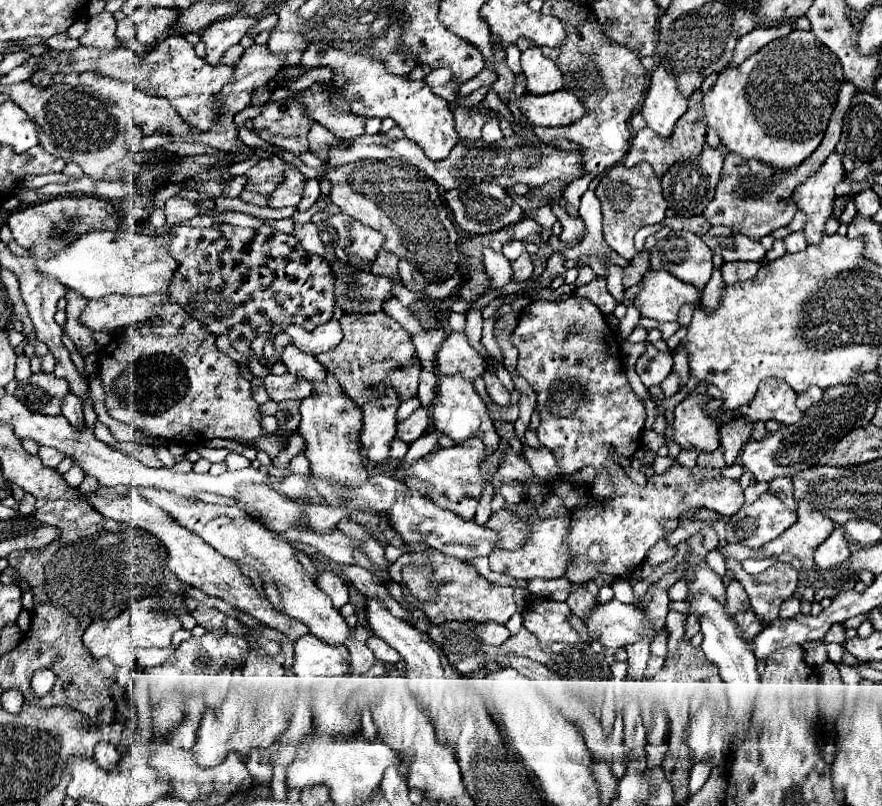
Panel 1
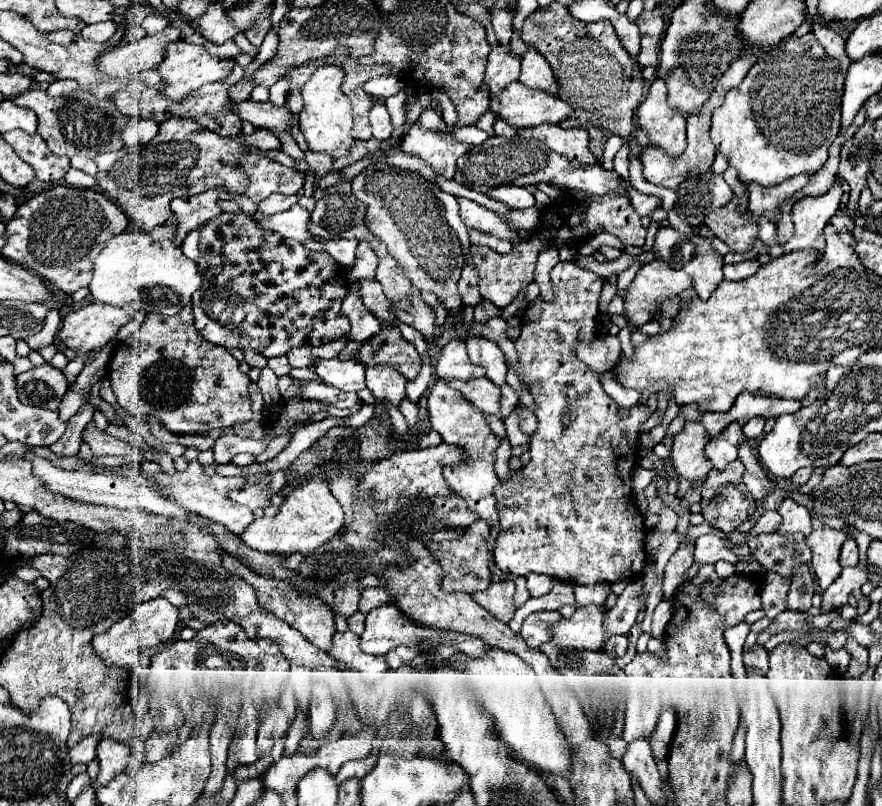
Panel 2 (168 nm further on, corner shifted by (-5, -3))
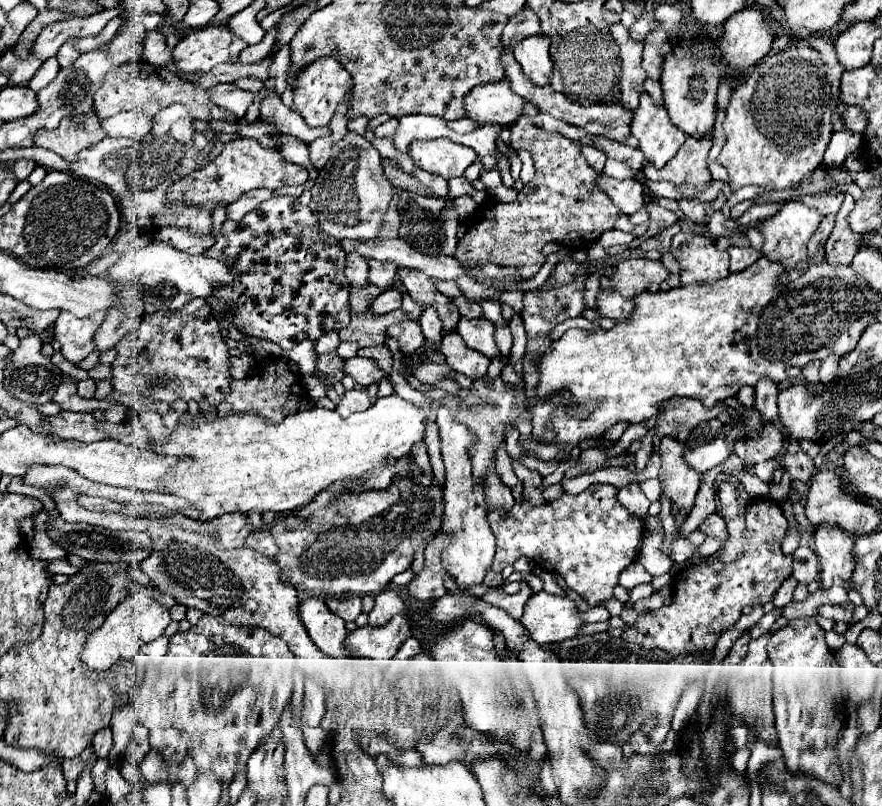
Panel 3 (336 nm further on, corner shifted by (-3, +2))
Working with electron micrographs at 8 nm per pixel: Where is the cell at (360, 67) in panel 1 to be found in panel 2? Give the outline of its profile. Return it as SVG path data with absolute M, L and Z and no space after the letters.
M414 122L402 136L402 150L410 156L422 158L438 176L452 180L456 160L470 152L470 146L444 140L436 130L424 130Z

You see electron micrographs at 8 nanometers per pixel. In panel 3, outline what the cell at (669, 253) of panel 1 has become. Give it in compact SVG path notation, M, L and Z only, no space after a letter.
M680 231L672 237L670 253L682 265L682 285L718 281L730 275L728 253L716 249L714 241L708 237Z

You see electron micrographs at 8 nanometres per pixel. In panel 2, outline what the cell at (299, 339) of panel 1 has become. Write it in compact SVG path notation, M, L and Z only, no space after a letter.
M350 290L348 296L344 298L344 302L342 302L342 312L348 316L348 320L350 320L350 324L352 324L352 330L350 330L350 338L352 338L352 340L364 342L364 340L368 340L370 336L378 334L380 328L382 328L380 318L376 318L376 316L362 304L360 294L354 292L354 290Z

